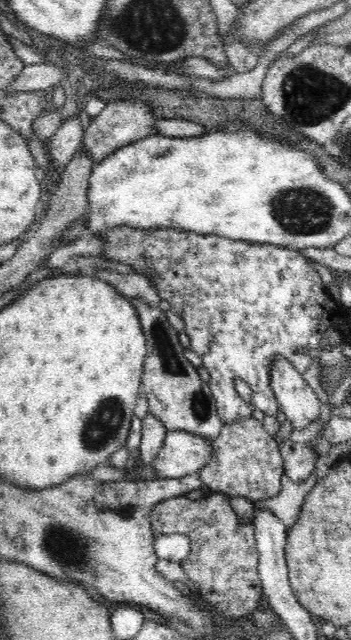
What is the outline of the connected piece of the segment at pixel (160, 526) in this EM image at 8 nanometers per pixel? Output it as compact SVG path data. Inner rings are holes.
M216 493L200 500L190 500L185 495L168 498L152 508L151 522L156 534L180 533L191 538L189 558L180 566L197 583L197 596L212 612L223 614L230 621L257 610L263 601L263 590L254 525L246 522L242 526L226 494Z

